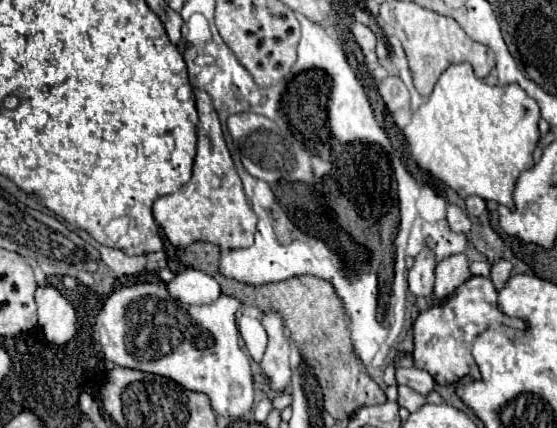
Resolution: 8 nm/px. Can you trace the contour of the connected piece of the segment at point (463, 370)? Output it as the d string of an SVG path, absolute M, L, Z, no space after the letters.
M471 276L467 282L463 282L451 296L445 300L437 300L433 306L423 310L415 324L413 324L413 338L415 338L415 366L419 370L429 372L437 384L455 384L465 376L471 376L473 380L481 378L481 372L471 356L473 342L479 334L483 334L489 328L507 326L515 330L525 330L525 322L519 318L505 316L497 306L497 288L489 278L483 276Z

